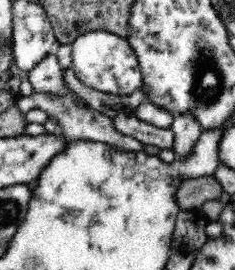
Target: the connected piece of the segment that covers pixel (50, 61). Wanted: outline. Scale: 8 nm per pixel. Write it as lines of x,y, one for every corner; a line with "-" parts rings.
55,51
48,54
32,71
27,74
30,83
32,83
33,91
38,93
53,93
54,95
62,95
66,93
69,87
66,86
62,72
60,72
61,65

